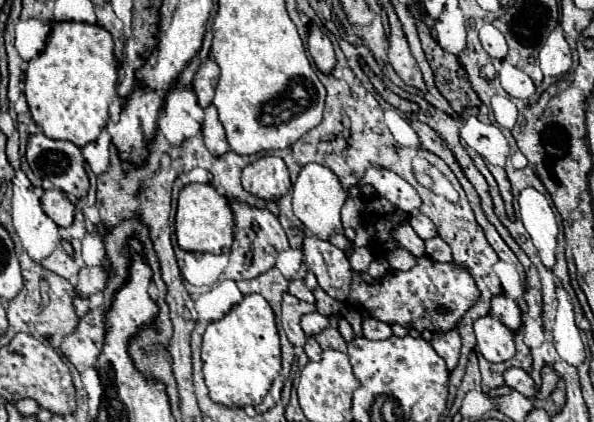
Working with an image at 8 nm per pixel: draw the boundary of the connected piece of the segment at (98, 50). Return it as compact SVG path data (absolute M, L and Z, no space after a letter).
M57 22L45 50L29 62L25 98L35 124L47 138L69 140L83 148L107 126L109 104L117 94L117 60L111 34L97 24Z

